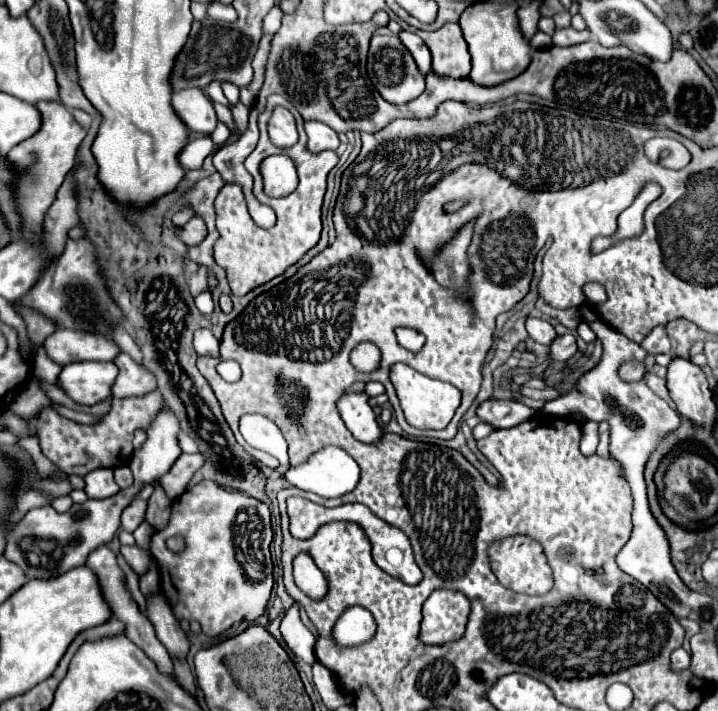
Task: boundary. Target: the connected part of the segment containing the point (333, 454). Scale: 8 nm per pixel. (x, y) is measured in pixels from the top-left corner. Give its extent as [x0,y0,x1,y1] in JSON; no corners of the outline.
[285,445,361,499]

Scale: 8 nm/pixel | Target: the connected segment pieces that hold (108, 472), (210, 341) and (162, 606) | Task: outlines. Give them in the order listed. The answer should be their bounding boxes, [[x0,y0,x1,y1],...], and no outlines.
[[85,469,119,499],[195,329,219,355],[147,593,189,659]]

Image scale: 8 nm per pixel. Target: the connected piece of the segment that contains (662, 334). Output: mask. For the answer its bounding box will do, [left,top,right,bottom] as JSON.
[641,325,671,355]

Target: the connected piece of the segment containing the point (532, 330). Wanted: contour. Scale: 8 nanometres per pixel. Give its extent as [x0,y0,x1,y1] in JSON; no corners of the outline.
[525,317,557,345]

